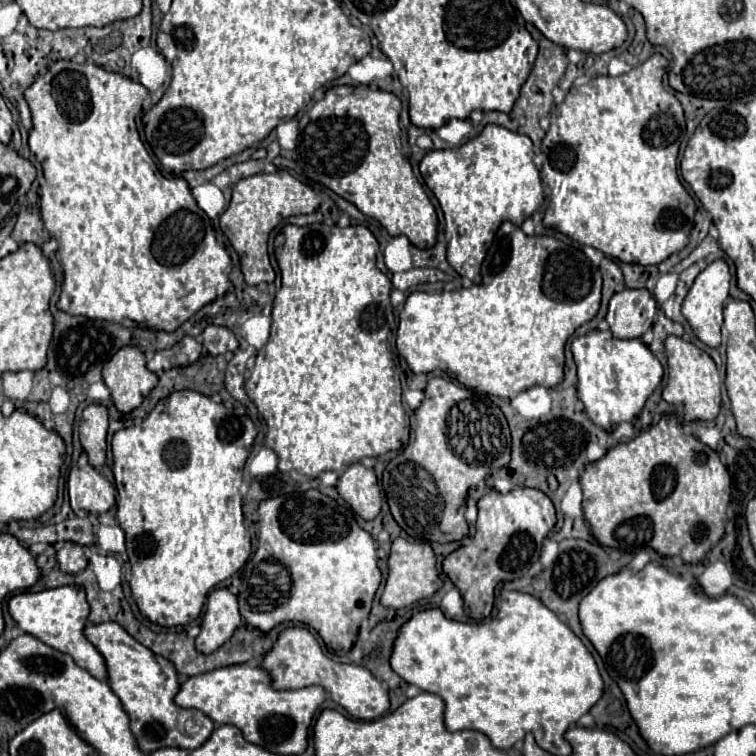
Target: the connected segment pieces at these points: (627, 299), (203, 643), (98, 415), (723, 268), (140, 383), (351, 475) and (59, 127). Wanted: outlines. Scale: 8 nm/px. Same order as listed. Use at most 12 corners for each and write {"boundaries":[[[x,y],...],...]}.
{"boundaries":[[[648,289],[610,299],[605,320],[620,339],[642,337],[654,321]],[[214,589],[196,651],[214,653],[240,623],[236,597]],[[88,405],[80,419],[80,441],[90,465],[106,463],[108,411]],[[712,261],[694,279],[682,315],[708,345],[720,345],[730,271]],[[138,347],[104,365],[118,411],[130,413],[156,387]],[[354,463],[340,473],[338,493],[366,521],[380,513],[372,469]],[[56,61],[24,97],[58,309],[176,331],[232,261],[135,119]]]}

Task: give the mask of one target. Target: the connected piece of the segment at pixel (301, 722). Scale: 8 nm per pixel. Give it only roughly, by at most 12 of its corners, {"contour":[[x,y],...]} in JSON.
{"contour":[[262,667],[182,683],[176,705],[300,755],[326,689],[272,687]]}

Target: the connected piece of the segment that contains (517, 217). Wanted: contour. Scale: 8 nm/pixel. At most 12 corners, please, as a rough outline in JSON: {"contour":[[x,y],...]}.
{"contour":[[486,125],[428,151],[448,263],[480,281],[504,221],[544,201],[530,137]]}

